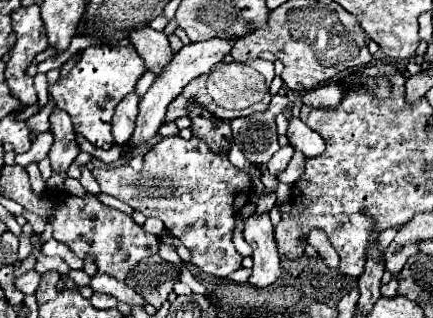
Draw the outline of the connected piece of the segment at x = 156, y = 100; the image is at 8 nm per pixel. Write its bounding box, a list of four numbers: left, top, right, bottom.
[129,39,237,149]

